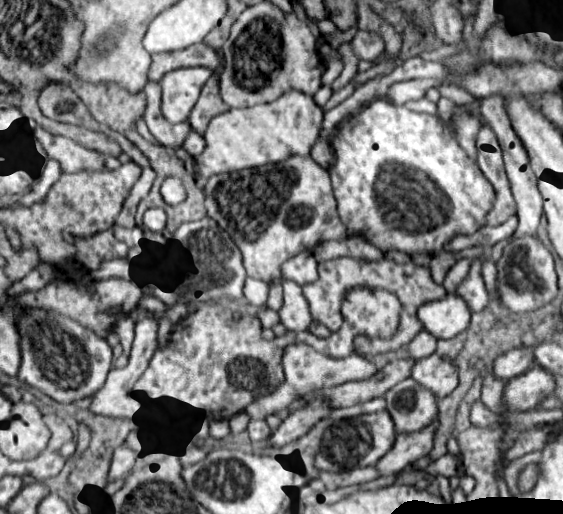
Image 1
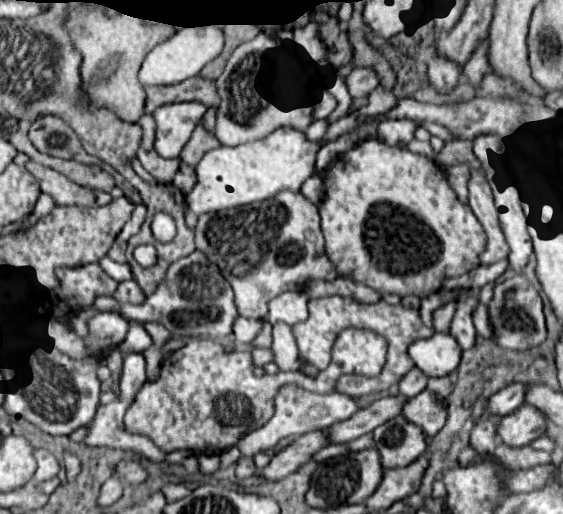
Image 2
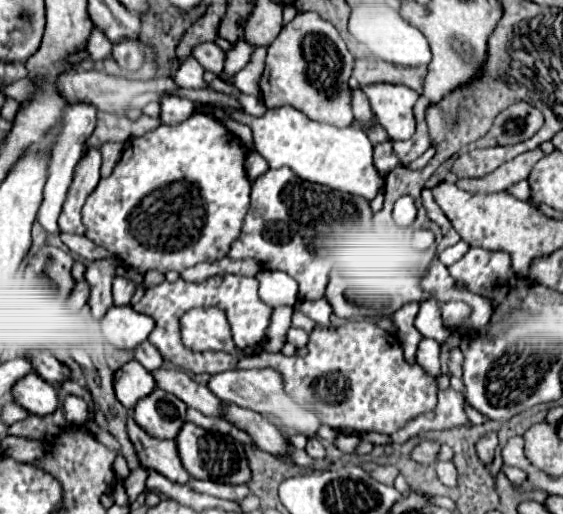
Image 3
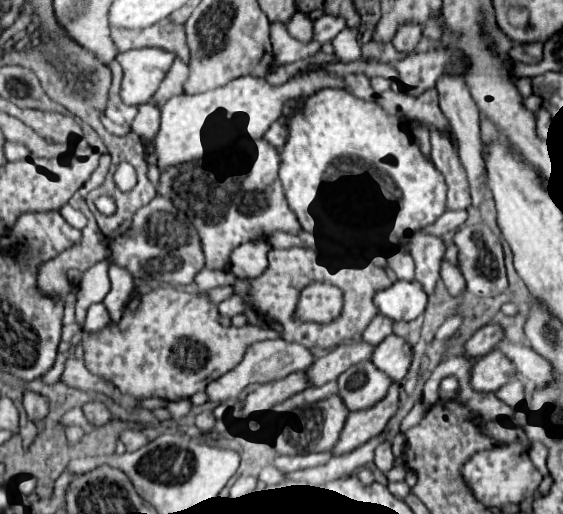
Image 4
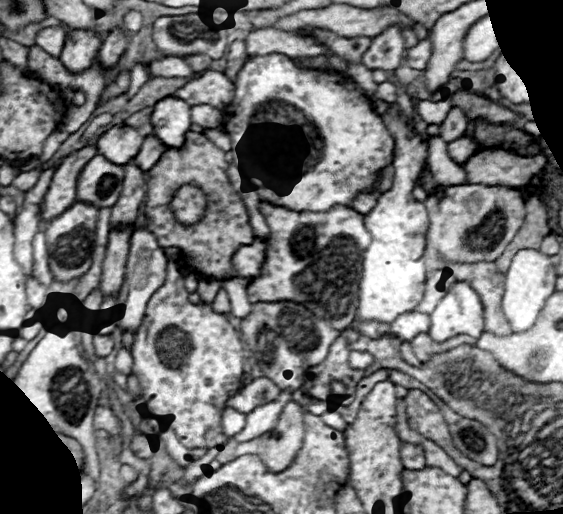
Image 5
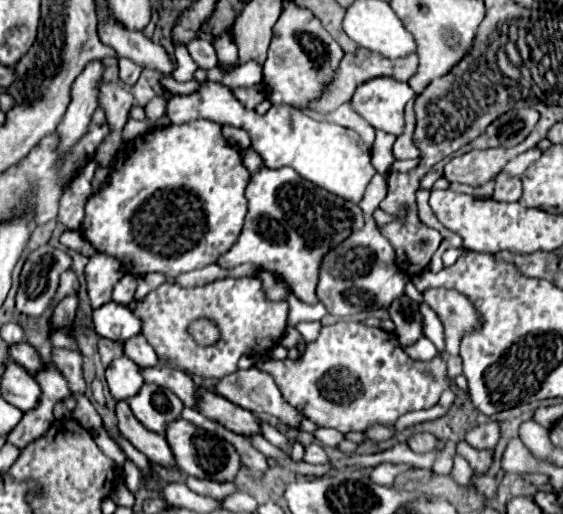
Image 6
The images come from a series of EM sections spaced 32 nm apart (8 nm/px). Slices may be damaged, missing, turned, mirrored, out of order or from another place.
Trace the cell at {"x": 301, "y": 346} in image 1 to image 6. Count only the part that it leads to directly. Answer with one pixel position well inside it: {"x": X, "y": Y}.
{"x": 254, "y": 390}

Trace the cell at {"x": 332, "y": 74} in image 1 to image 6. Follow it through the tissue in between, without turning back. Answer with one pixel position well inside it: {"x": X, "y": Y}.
{"x": 250, "y": 75}

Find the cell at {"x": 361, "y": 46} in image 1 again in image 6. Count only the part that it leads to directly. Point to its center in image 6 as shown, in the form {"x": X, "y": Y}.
{"x": 203, "y": 52}

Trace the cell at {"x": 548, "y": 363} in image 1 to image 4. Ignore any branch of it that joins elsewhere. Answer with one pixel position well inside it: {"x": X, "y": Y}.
{"x": 530, "y": 365}

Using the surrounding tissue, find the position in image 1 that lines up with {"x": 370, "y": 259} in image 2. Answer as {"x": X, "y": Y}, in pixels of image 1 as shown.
{"x": 380, "y": 221}

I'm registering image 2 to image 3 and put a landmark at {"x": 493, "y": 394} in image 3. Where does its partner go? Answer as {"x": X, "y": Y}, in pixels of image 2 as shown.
{"x": 69, "y": 408}

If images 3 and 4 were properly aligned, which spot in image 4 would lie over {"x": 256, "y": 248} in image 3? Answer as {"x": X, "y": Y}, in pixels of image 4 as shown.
{"x": 271, "y": 219}

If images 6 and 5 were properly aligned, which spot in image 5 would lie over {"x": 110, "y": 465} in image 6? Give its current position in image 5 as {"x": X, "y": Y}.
{"x": 33, "y": 153}

